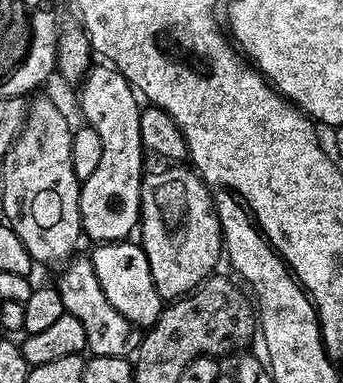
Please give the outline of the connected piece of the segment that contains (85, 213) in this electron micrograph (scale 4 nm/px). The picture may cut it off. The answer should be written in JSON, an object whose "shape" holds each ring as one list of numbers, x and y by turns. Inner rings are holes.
{"shape":[[93,66,88,69,80,88,80,112,84,115,83,123,87,127,98,130,98,138,102,138,102,159,98,162,98,170,90,174,80,185,80,226,85,237,92,242,106,240,127,240,137,231,140,222,140,182,146,175,144,159,146,153,142,134,140,133,141,101,130,81,116,68,111,66]]}

